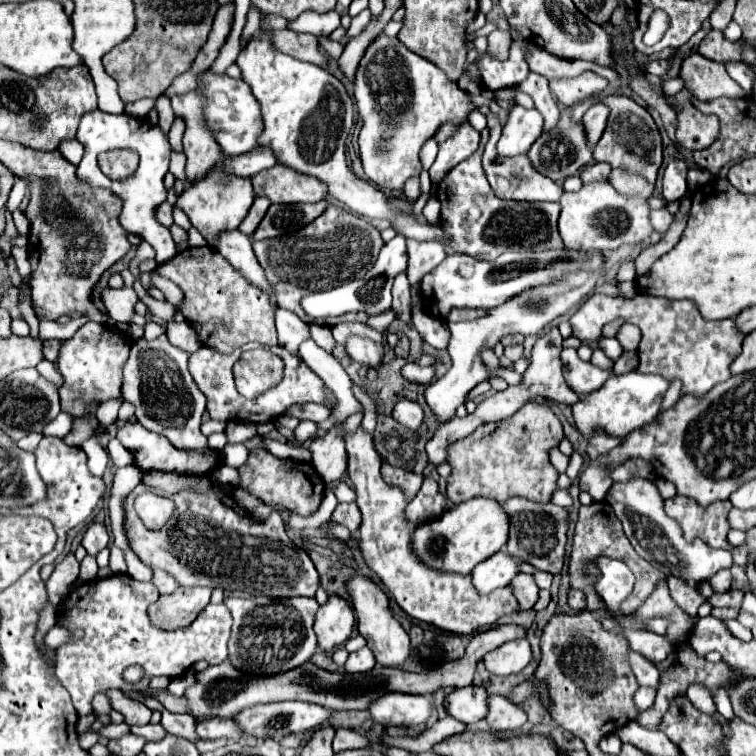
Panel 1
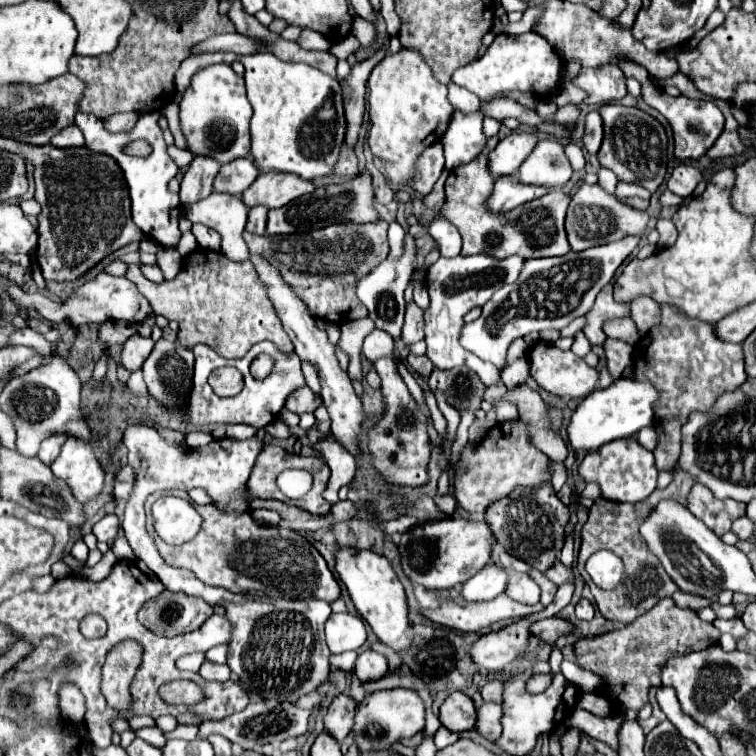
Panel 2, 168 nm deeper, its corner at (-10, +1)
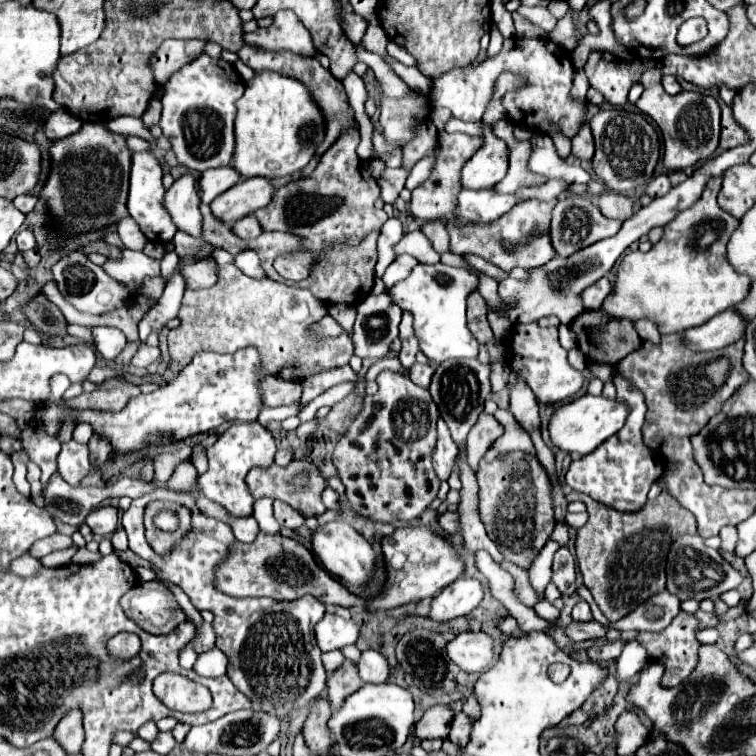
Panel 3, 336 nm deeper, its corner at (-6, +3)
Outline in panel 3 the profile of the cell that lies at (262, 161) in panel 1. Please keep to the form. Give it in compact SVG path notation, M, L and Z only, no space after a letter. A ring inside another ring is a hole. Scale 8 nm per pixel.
M234 165L216 167L216 169L206 169L206 171L200 175L200 181L198 181L202 203L210 205L218 195L222 195L222 193L228 191L230 187L234 187L240 179L242 179L242 177L240 177L240 173L236 173Z

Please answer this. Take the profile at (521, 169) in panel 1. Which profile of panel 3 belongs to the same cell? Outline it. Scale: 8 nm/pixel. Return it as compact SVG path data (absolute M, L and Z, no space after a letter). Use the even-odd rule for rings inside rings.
M464 189L458 195L456 217L460 223L480 223L480 221L494 221L508 213L522 197L510 193L496 193L494 189Z

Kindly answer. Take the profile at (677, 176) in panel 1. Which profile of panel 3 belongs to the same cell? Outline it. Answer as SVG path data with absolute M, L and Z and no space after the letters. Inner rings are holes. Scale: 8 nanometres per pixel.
M662 173L662 175L654 177L654 179L648 183L646 193L648 193L648 195L652 195L652 197L662 197L662 195L664 195L664 193L668 193L670 189L672 189L672 183L670 183L668 175L666 175L666 173Z

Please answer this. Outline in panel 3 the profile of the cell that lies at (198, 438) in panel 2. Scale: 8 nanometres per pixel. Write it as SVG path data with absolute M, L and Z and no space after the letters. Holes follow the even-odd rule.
M194 445L192 449L196 449L196 451L192 451L192 465L196 467L196 471L198 471L198 473L204 473L204 471L208 469L208 463L206 463L206 453L204 453L204 451L200 451L196 445Z

